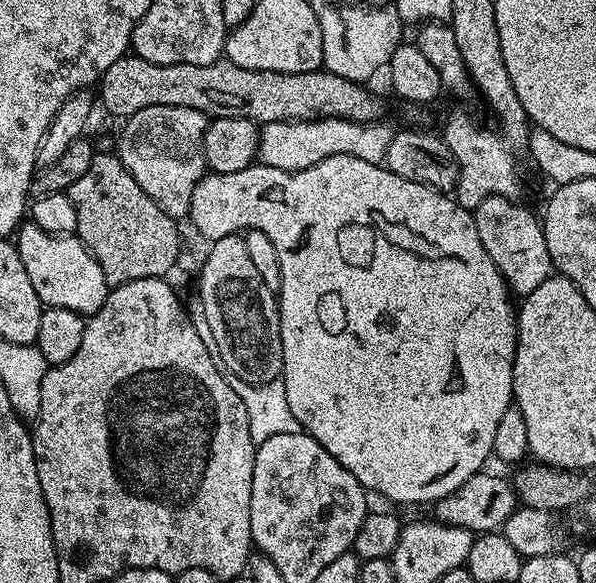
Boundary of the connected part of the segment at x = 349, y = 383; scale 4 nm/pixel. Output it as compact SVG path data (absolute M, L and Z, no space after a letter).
M334 155L333 157L325 157L325 161L317 161L317 165L309 165L309 169L301 169L300 171L273 169L269 165L256 161L250 167L241 169L237 173L204 174L202 181L193 189L189 212L190 219L192 225L207 238L207 241L220 239L228 233L246 233L249 231L265 233L265 237L269 237L269 241L273 241L273 246L277 248L277 261L281 261L281 277L283 278L277 292L277 302L279 304L281 341L283 342L283 373L281 378L285 385L285 397L289 401L289 409L293 409L293 417L297 417L300 428L313 436L321 445L321 449L325 449L333 458L341 461L341 465L345 465L345 469L349 469L349 473L353 473L353 477L357 477L357 481L364 489L371 493L376 491L377 494L384 495L385 498L392 499L395 503L427 503L427 505L433 505L441 497L449 497L449 493L461 489L461 485L465 485L465 481L469 481L469 477L473 477L488 466L487 459L492 458L491 450L493 449L493 437L497 430L497 424L501 422L503 414L513 406L511 366L515 360L519 325L517 307L513 302L507 281L497 269L497 265L493 265L489 253L485 253L485 249L481 245L481 237L477 237L474 214L468 208L460 205L450 194L434 191L432 187L425 185L417 185L417 181L405 181L405 177L397 177L397 173L387 170L386 166L361 161L361 157Z

